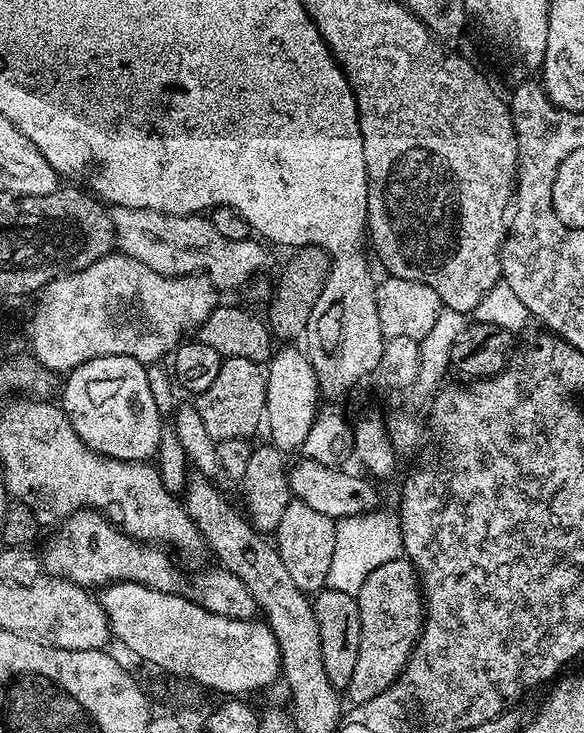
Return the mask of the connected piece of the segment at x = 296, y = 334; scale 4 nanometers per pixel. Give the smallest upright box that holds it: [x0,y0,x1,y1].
[266,244,332,342]

